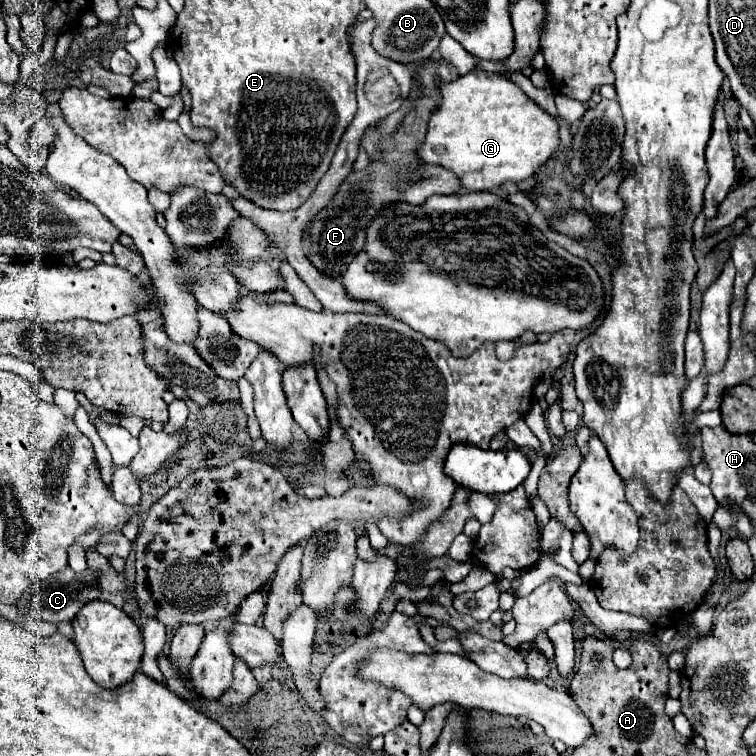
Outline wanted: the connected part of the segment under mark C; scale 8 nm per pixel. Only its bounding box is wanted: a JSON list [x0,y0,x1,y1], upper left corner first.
[16,566,100,624]

